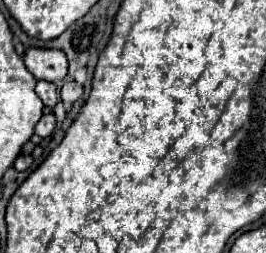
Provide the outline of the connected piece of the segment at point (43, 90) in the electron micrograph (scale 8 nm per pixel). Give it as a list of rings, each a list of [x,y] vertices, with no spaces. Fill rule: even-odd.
[[[38,81],[36,93],[38,93],[38,97],[44,101],[44,105],[48,105],[48,107],[52,107],[52,109],[56,107],[56,103],[58,103],[58,93],[56,93],[56,85],[54,85],[54,83]]]

